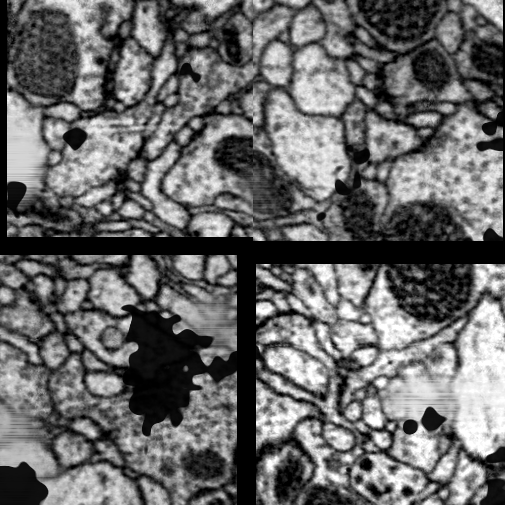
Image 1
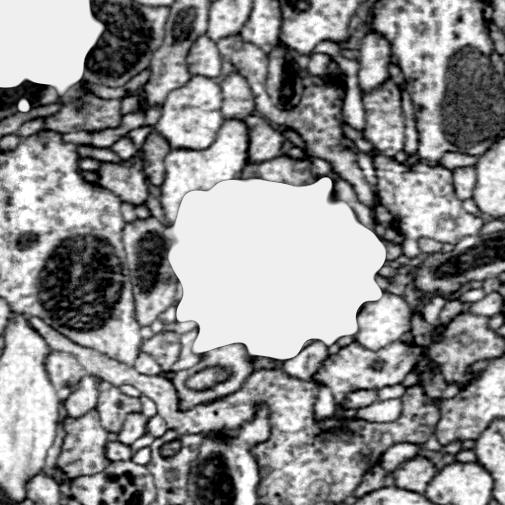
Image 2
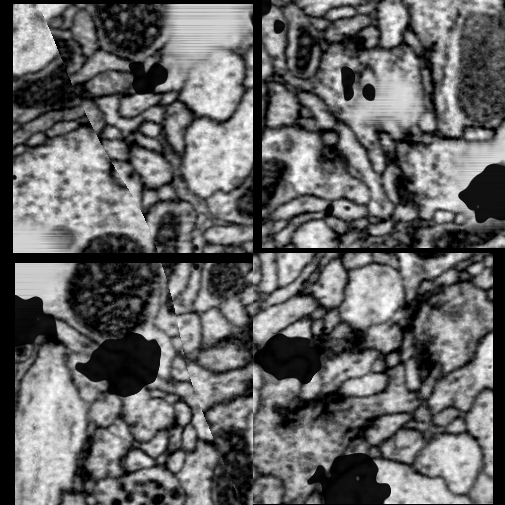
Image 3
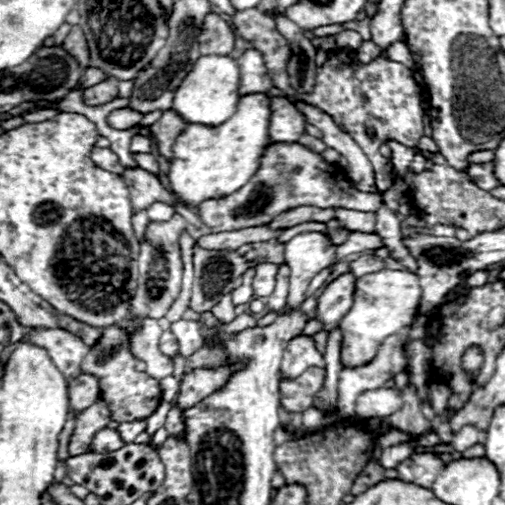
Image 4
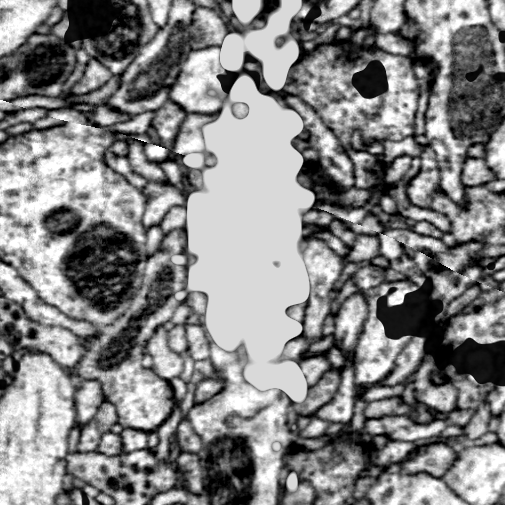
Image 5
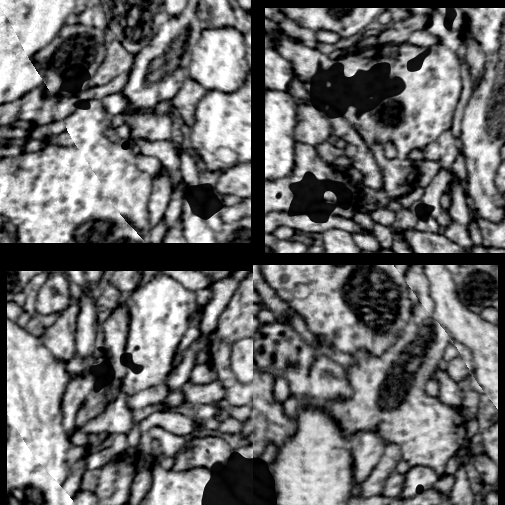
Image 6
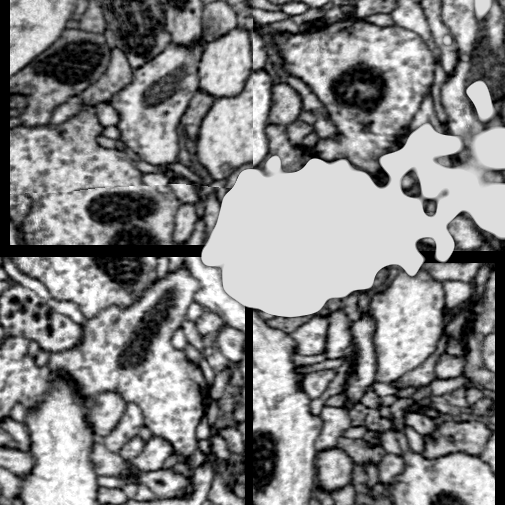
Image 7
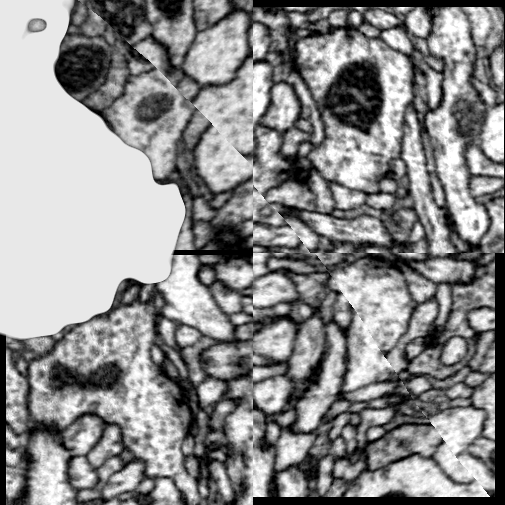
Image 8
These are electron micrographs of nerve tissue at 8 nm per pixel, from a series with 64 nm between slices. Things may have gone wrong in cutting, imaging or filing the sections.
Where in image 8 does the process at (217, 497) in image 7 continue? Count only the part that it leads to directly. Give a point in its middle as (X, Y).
(108, 368)

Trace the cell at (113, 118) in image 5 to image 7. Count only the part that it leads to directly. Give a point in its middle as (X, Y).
(106, 114)

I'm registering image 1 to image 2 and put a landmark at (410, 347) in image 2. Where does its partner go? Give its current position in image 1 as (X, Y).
(80, 319)

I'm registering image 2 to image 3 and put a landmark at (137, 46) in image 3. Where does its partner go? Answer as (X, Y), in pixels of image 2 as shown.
(116, 73)

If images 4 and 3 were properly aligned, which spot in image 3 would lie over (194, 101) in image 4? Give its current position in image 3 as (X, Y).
(205, 89)

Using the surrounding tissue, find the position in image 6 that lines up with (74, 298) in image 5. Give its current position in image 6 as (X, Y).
(347, 328)

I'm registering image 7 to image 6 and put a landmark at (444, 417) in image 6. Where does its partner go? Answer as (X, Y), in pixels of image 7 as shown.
(185, 380)

